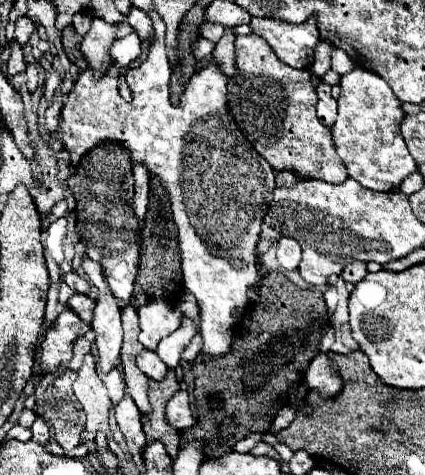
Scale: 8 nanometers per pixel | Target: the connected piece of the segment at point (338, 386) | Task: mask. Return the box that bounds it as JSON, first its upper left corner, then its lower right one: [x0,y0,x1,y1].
[305,352,343,398]

